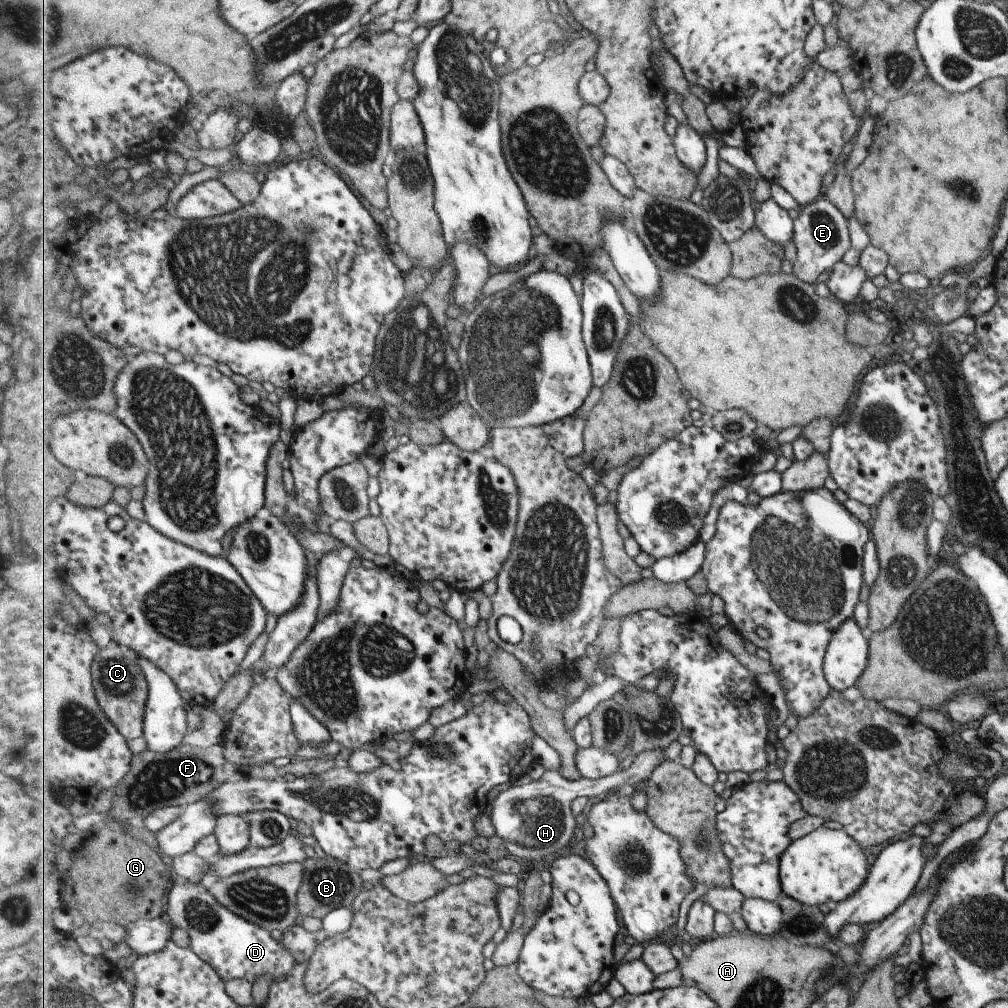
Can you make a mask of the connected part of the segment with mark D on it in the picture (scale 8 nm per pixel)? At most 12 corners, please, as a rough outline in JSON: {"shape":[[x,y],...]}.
{"shape":[[179,878],[167,916],[224,981],[285,978],[293,952]]}

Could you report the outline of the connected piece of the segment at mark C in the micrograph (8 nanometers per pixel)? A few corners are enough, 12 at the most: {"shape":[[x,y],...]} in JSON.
{"shape":[[113,641],[93,664],[103,712],[144,736],[149,698],[137,652]]}

